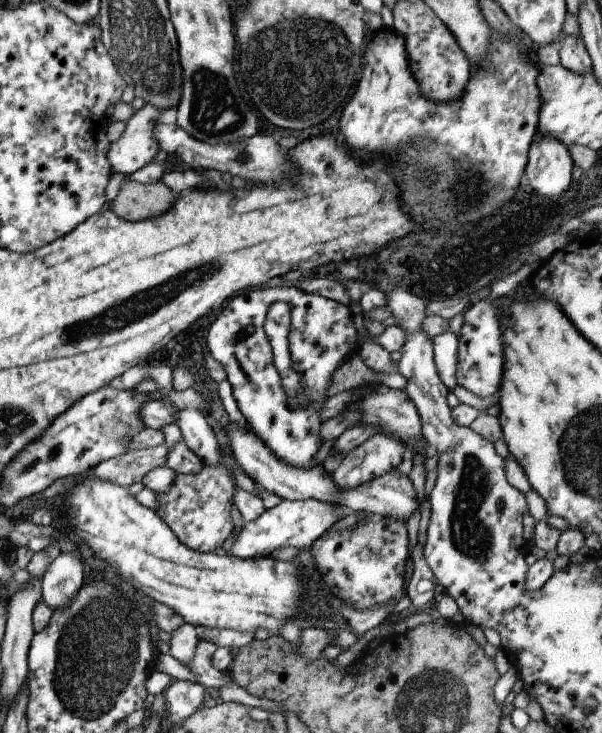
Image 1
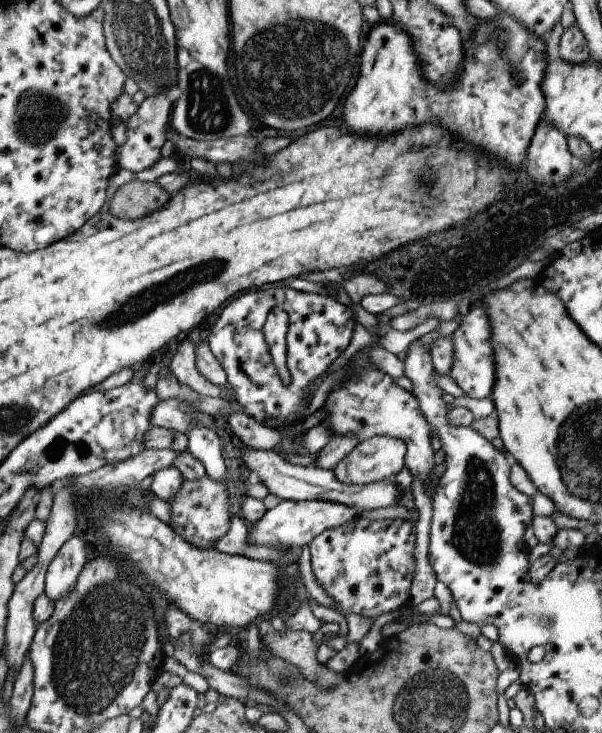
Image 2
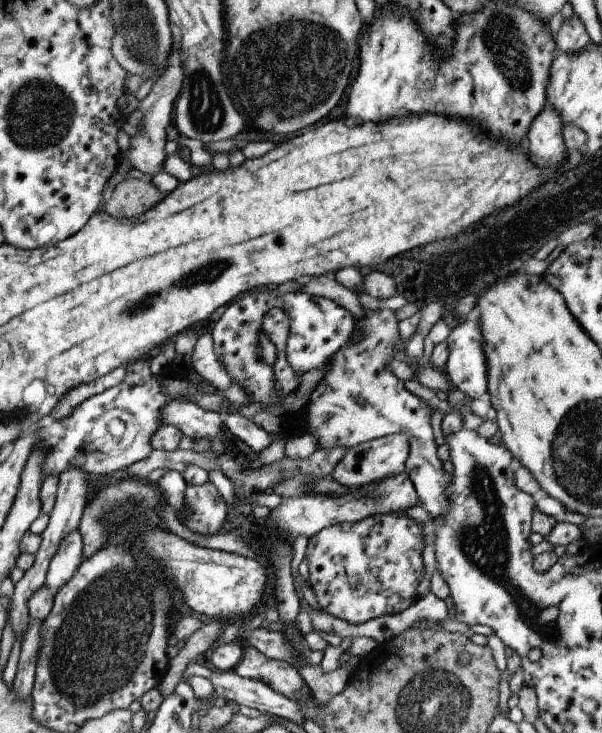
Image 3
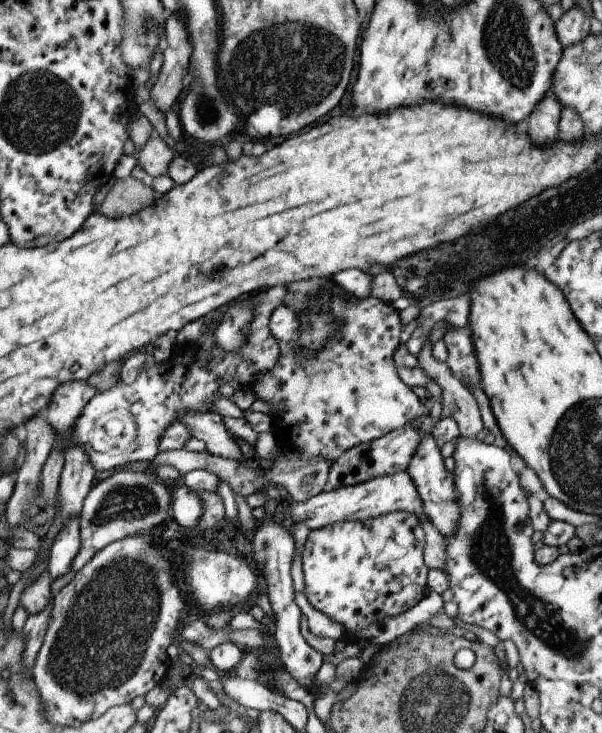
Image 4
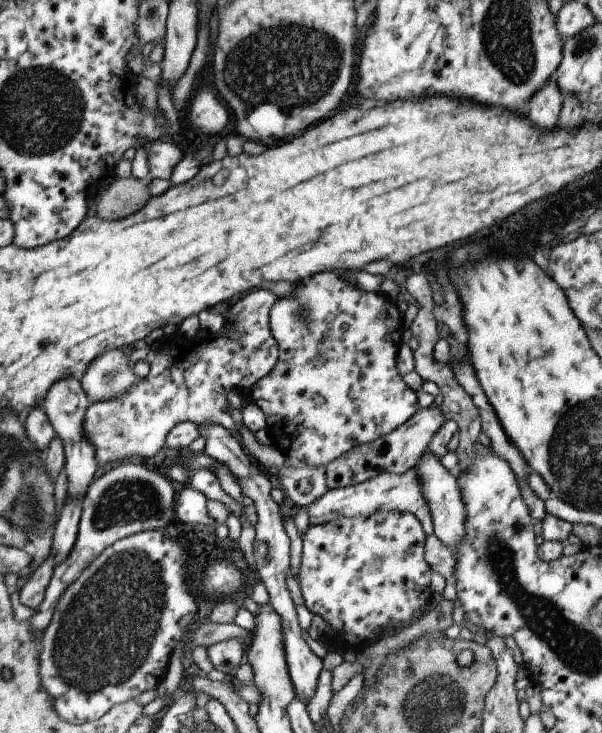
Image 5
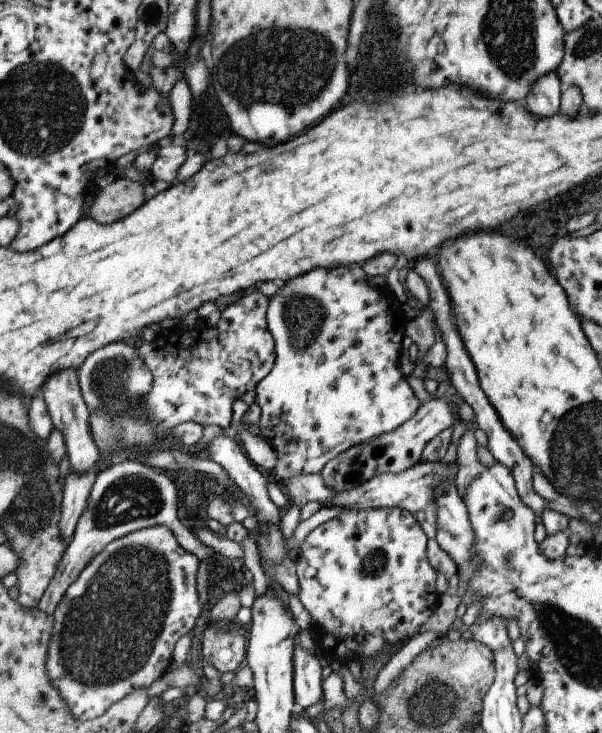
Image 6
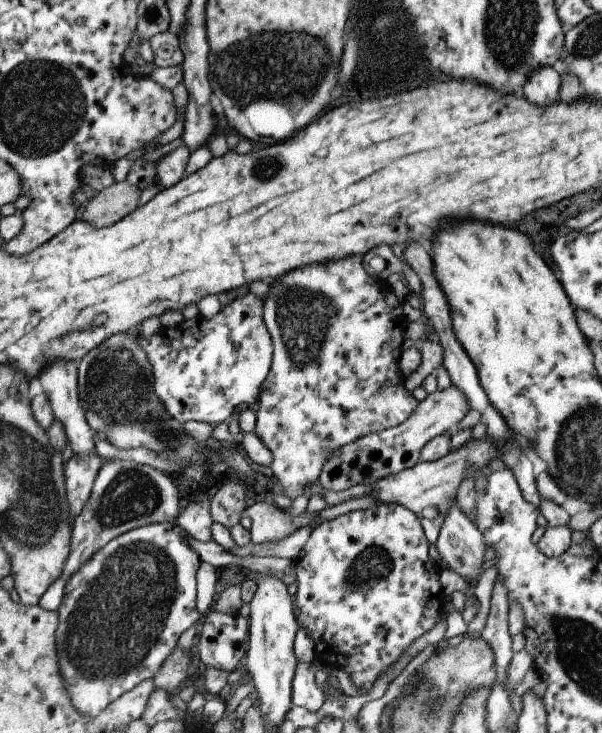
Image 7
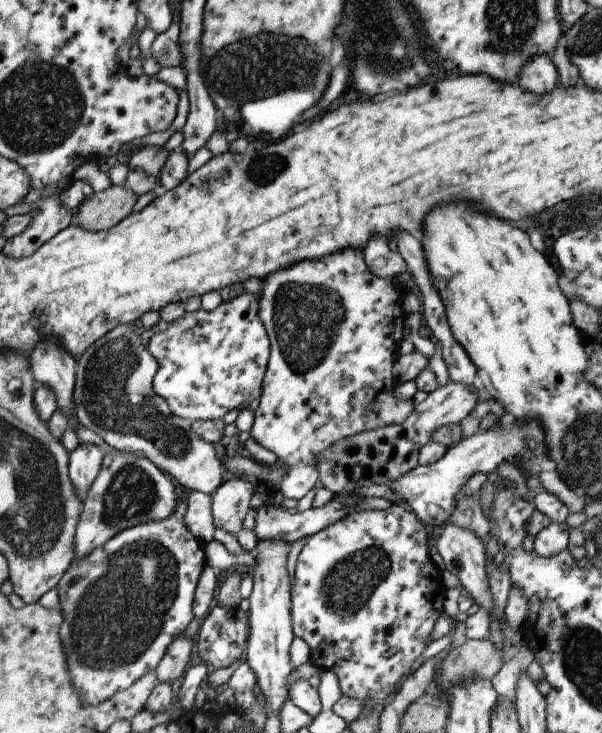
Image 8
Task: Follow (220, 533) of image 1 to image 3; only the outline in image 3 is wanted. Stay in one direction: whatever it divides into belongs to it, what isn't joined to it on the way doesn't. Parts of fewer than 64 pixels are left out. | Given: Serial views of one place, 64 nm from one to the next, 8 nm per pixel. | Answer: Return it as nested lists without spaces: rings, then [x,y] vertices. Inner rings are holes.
[[[208,481],[202,486],[187,486],[184,492],[180,522],[194,534],[212,536],[224,528],[228,504],[216,487]]]

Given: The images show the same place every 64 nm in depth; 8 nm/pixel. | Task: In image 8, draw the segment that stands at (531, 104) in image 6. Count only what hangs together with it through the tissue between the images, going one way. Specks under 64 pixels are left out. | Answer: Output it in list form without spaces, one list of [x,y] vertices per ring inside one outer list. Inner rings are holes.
[[[539,55],[524,64],[518,78],[518,86],[532,94],[545,94],[558,86],[559,78],[551,56]]]

